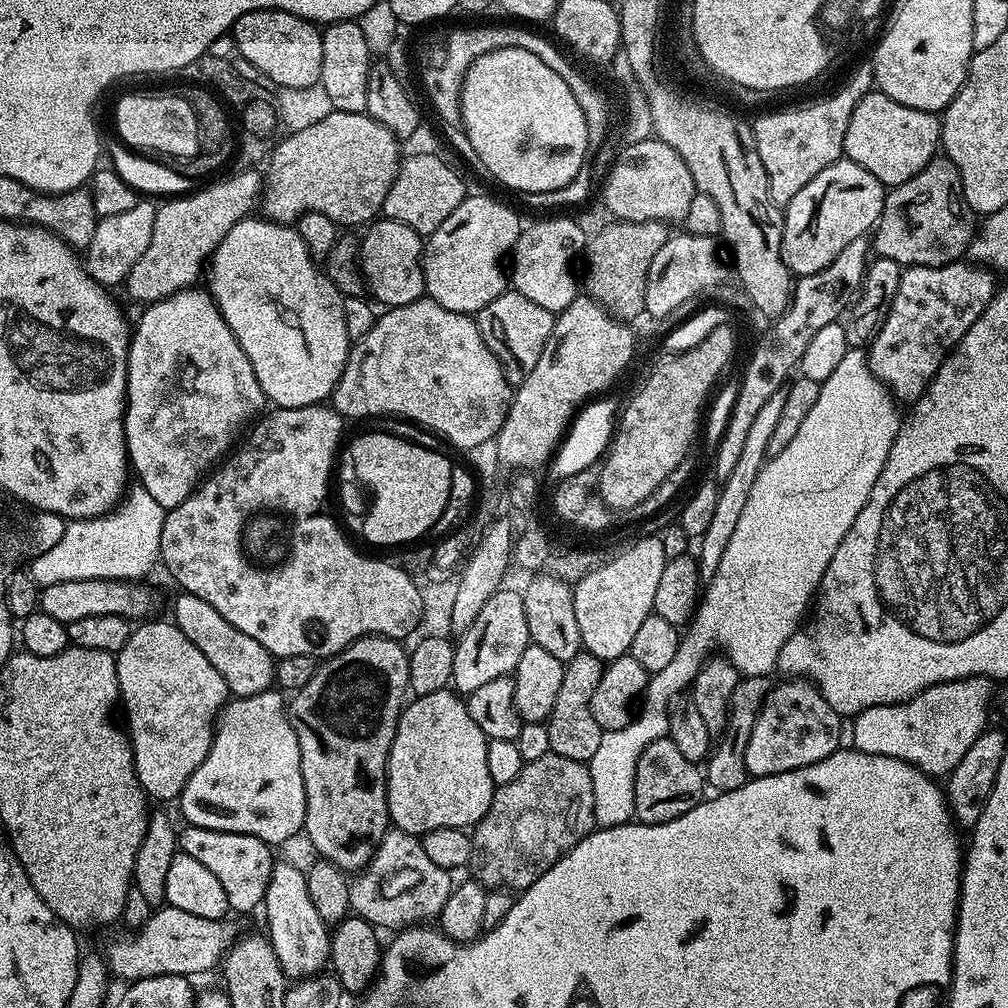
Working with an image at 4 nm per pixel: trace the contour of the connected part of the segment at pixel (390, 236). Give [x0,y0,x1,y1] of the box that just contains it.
[360,218,425,308]

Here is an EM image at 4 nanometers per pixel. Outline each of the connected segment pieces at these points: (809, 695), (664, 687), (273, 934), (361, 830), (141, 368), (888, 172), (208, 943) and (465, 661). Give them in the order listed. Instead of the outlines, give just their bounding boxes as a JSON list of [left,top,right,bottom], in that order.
[[746,678,842,777],[587,348,902,828],[262,859,330,982],[290,636,409,874],[124,290,266,510],[844,90,942,186],[106,906,238,982],[451,590,530,694]]

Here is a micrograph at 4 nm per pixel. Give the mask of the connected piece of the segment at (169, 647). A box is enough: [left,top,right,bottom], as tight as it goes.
[115,620,230,801]

